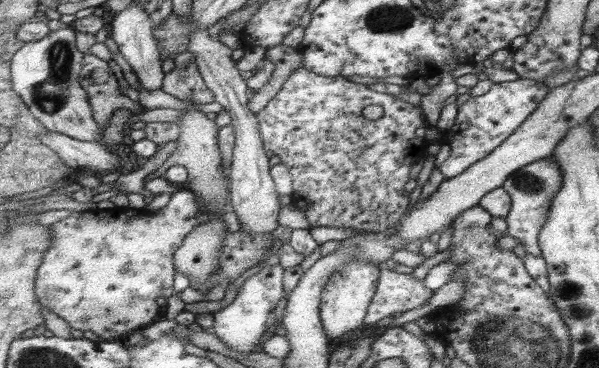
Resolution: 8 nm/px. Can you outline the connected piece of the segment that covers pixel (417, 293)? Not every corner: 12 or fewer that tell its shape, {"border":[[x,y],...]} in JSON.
{"border":[[383,266],[365,318],[377,324],[433,298],[423,280]]}

